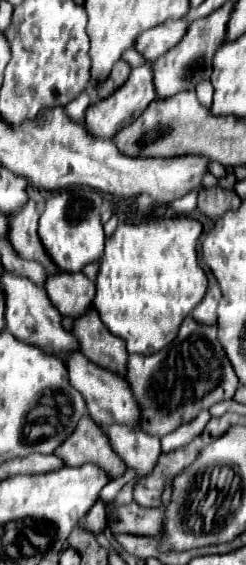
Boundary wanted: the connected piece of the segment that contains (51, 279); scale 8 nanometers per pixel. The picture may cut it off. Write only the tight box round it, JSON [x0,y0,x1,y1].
[46,272,94,316]

